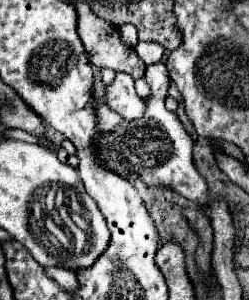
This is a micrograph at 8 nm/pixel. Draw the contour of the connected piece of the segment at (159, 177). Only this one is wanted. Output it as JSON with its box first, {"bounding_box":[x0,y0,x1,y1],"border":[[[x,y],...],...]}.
{"bounding_box":[94,63,208,205],"border":[[[164,63],[146,67],[146,83],[150,85],[150,101],[146,103],[146,113],[140,121],[130,121],[126,127],[114,129],[114,133],[100,133],[94,141],[94,153],[98,163],[106,169],[118,173],[122,179],[136,183],[142,181],[146,187],[170,189],[184,195],[190,201],[206,205],[208,187],[192,161],[192,139],[178,121],[178,117],[166,109],[164,99],[168,93],[168,69]]]}

